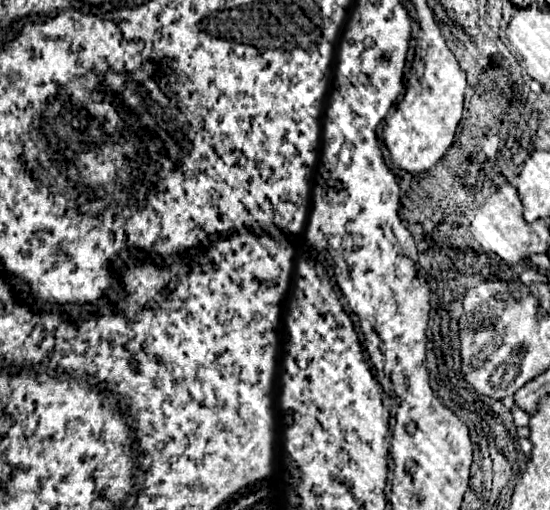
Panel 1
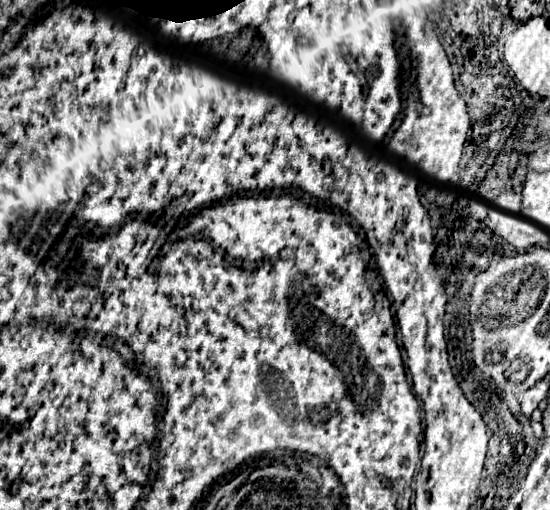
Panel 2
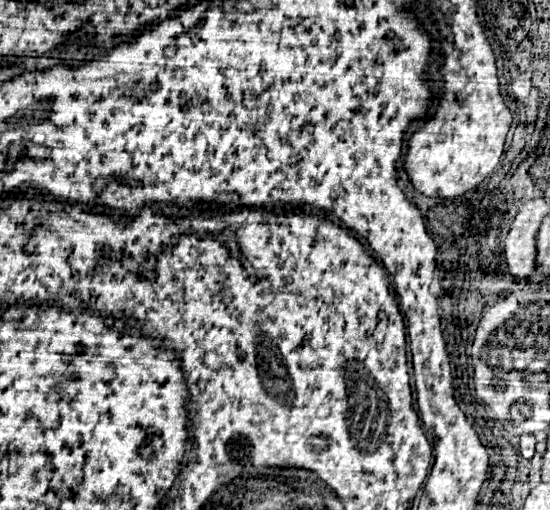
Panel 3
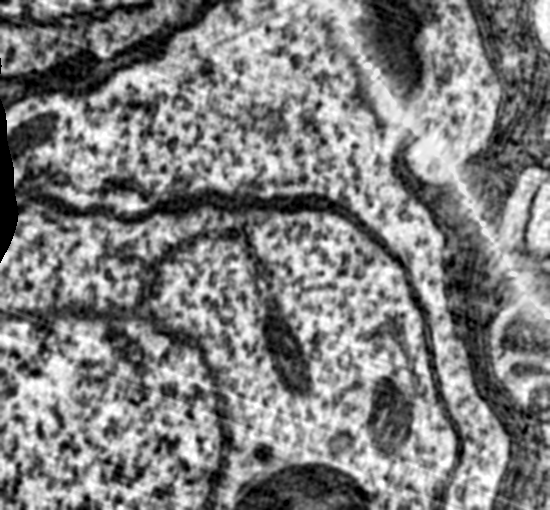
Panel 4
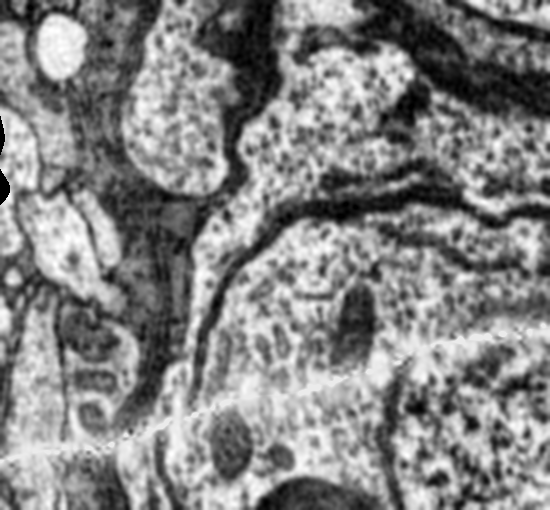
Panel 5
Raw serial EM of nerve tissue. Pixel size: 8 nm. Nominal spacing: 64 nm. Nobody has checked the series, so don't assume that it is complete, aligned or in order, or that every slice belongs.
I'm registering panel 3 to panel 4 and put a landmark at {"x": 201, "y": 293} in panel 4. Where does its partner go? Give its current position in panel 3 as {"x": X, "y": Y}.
{"x": 184, "y": 287}

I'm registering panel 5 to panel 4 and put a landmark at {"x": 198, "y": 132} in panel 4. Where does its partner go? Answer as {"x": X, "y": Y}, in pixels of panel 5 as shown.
{"x": 429, "y": 140}

